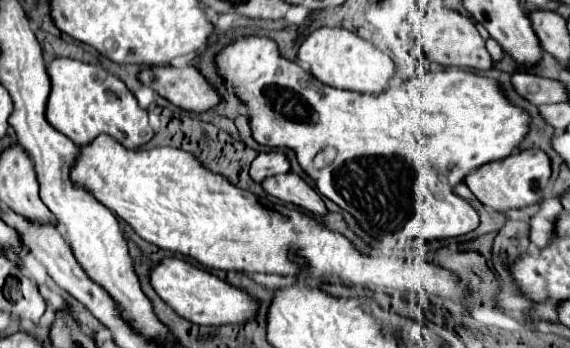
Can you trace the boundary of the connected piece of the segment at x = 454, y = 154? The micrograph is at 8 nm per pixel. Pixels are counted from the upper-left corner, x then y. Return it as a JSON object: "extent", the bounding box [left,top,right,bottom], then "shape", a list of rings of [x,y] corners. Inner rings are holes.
{"extent":[217,36,531,240],"shape":[[[247,36],[247,38],[239,38],[237,42],[233,42],[231,46],[227,46],[219,56],[217,56],[217,66],[219,66],[219,74],[225,78],[225,82],[231,86],[231,90],[251,108],[251,130],[253,130],[253,138],[259,142],[259,144],[267,144],[267,146],[275,146],[275,148],[291,148],[297,152],[297,160],[301,164],[301,168],[313,178],[319,194],[327,196],[329,200],[333,200],[337,206],[341,206],[343,210],[347,210],[349,214],[353,214],[361,228],[371,234],[373,238],[381,238],[383,234],[387,232],[397,232],[401,230],[405,224],[407,224],[407,238],[421,238],[421,240],[435,240],[435,238],[453,238],[453,236],[461,236],[461,234],[467,234],[471,230],[475,230],[479,226],[479,216],[477,212],[471,208],[469,202],[457,198],[453,194],[453,188],[463,182],[463,178],[473,172],[475,168],[479,168],[481,164],[487,164],[491,160],[501,160],[505,156],[509,156],[513,150],[519,148],[519,144],[523,142],[523,138],[529,134],[531,130],[531,114],[513,104],[505,92],[503,92],[503,86],[499,80],[495,78],[489,78],[489,76],[483,76],[483,74],[477,74],[477,72],[471,72],[471,70],[461,70],[461,68],[445,68],[445,70],[439,70],[439,72],[430,72],[432,70],[431,64],[437,64],[437,62],[431,62],[423,48],[419,46],[421,54],[417,56],[419,60],[419,68],[417,68],[417,74],[411,78],[411,80],[401,80],[401,78],[391,78],[387,92],[383,94],[377,94],[377,96],[367,96],[367,94],[359,94],[359,92],[349,92],[349,90],[339,90],[339,88],[331,88],[323,82],[319,82],[311,72],[303,70],[297,62],[291,62],[291,60],[285,60],[279,56],[277,52],[277,44],[269,38],[259,38],[259,36]]]}

